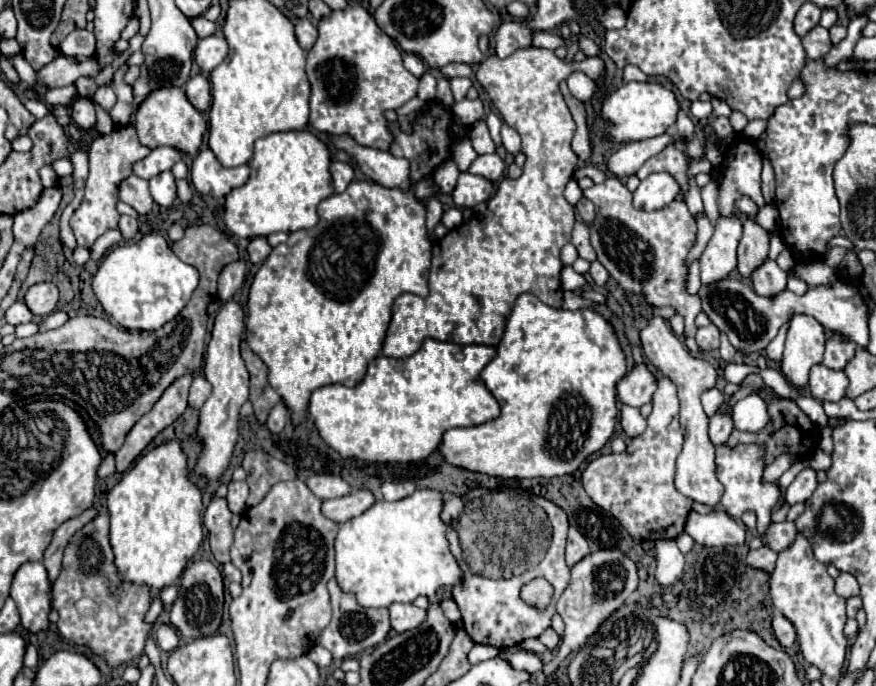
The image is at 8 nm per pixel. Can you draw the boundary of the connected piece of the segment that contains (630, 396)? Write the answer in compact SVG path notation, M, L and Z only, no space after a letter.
M645 362L633 364L625 378L617 384L617 396L623 404L641 408L643 404L651 402L657 390L657 376L647 368Z

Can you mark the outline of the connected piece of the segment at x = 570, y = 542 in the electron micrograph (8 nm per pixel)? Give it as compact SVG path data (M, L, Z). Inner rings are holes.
M571 526L569 528L569 538L567 538L567 566L575 566L589 552L591 550L589 550L589 544L587 544L585 536L575 526Z

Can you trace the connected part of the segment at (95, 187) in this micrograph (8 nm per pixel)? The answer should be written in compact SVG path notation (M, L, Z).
M133 124L115 128L111 134L105 134L105 136L99 136L93 140L93 144L89 148L89 178L87 178L87 186L85 186L85 198L69 222L79 246L91 248L93 242L99 236L103 236L109 228L117 228L117 224L119 224L119 212L115 208L117 186L123 178L127 178L131 174L131 166L137 160L145 158L149 152L151 152L149 148L145 148L145 146L141 148Z

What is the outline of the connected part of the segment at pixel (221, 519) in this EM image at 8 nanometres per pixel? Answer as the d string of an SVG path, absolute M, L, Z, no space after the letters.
M213 496L211 504L203 514L203 524L209 530L209 544L215 560L219 564L229 562L229 546L233 542L233 528L231 528L231 510L225 498Z

